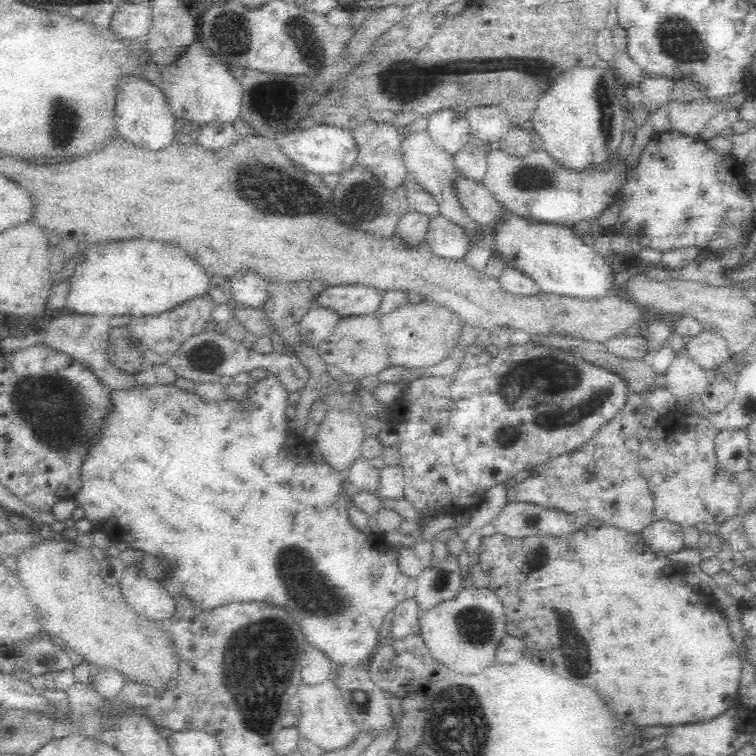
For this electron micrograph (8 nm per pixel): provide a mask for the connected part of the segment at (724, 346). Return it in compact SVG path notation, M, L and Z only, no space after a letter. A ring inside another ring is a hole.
M706 330L687 338L684 348L706 372L717 363L726 360L731 354L729 345L722 335Z

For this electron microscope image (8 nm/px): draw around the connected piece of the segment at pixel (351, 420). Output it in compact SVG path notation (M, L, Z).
M328 412L320 422L320 428L316 440L322 462L336 470L339 474L345 475L359 462L364 460L362 442L364 442L363 419L354 412Z

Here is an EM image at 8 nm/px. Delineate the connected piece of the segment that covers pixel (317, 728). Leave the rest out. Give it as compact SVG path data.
M331 677L317 683L300 682L296 688L295 700L302 713L302 719L297 722L299 735L314 741L322 747L322 750L346 746L352 736L359 731L359 728L352 723L346 701Z

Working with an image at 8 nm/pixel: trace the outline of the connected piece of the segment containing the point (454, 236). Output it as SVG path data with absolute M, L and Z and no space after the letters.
M438 213L429 217L424 243L440 258L464 258L467 242L460 226Z

